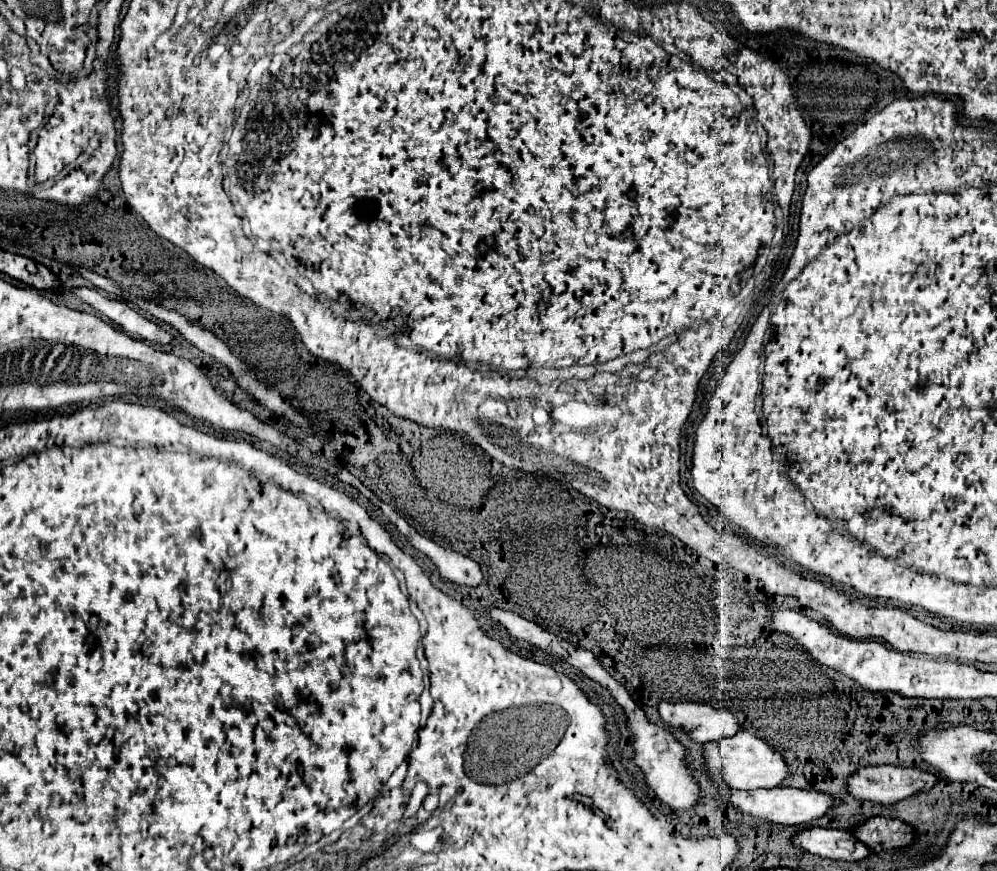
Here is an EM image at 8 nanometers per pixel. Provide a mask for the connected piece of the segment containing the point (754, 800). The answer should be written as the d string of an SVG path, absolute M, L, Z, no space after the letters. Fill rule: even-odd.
M777 787L777 789L755 789L755 791L737 791L733 789L729 801L743 813L767 819L777 825L807 825L815 819L821 819L835 807L835 799L831 793L809 791L809 789L793 789L793 787Z

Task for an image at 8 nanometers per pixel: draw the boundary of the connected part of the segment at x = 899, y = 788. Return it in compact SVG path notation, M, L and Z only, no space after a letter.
M869 765L847 779L849 793L855 799L865 799L881 805L893 805L917 793L925 793L937 783L939 777L933 773L893 765Z

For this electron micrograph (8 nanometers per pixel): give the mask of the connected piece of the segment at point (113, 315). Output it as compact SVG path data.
M79 287L79 289L75 289L75 295L83 303L99 309L105 317L109 317L113 323L117 323L131 337L143 337L145 341L155 341L155 343L171 341L171 333L163 331L159 325L155 325L153 321L149 321L139 311L135 311L133 307L129 307L127 303L123 303L119 299L105 297L103 293L99 293L97 289L91 289L91 287Z

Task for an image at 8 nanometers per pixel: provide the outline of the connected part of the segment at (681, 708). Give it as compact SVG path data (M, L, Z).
M659 703L659 713L665 723L681 727L691 739L699 743L719 741L723 737L733 737L741 731L741 723L727 709L715 709L705 703Z

